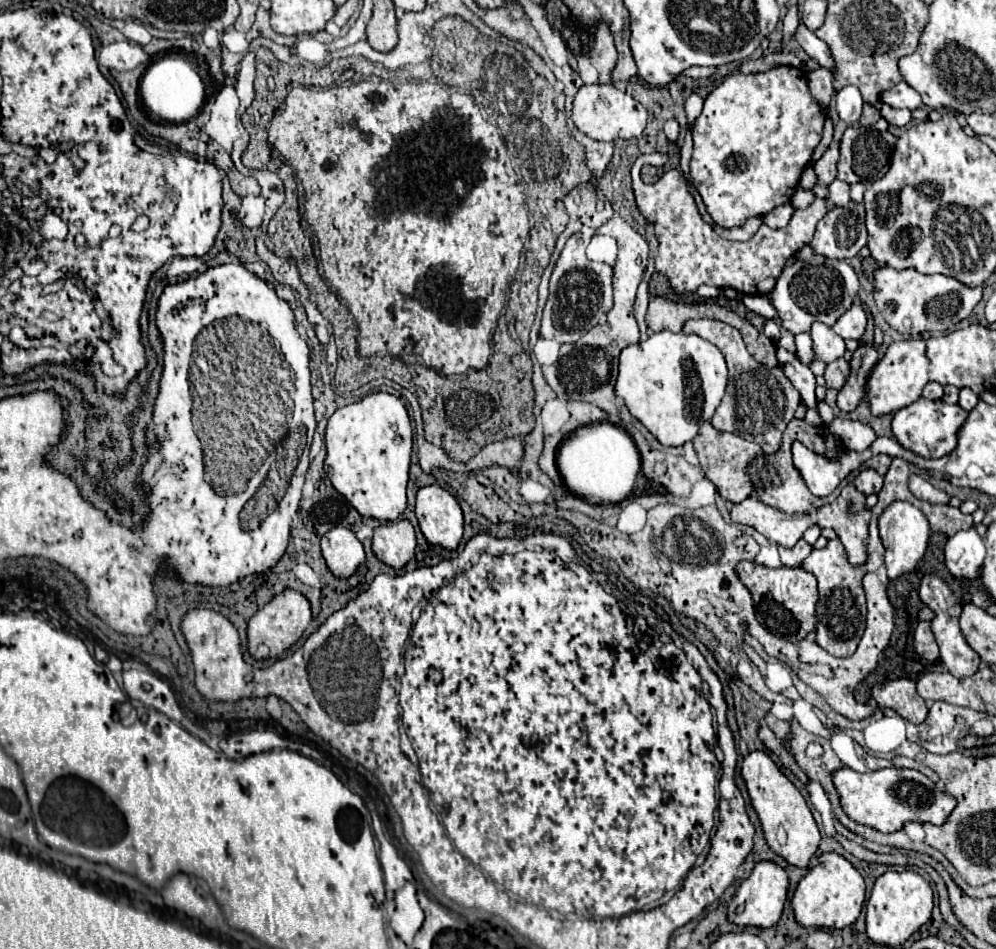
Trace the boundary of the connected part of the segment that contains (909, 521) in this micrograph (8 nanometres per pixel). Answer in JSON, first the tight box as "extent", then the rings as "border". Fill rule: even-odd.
{"extent":[878,501,930,579],"border":[[[894,501],[894,503],[890,503],[882,511],[882,515],[878,517],[878,531],[880,531],[882,545],[886,547],[884,565],[888,569],[888,577],[890,579],[896,579],[896,577],[912,571],[916,567],[918,559],[926,553],[928,537],[930,537],[928,519],[912,503],[906,503],[906,501]]]}

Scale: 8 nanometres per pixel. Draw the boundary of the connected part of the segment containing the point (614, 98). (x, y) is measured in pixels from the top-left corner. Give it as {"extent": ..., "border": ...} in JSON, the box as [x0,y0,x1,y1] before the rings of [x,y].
{"extent":[572,85,646,141],"border":[[[582,85],[574,97],[572,121],[578,131],[596,141],[632,139],[640,137],[646,127],[646,109],[630,93],[614,85]]]}

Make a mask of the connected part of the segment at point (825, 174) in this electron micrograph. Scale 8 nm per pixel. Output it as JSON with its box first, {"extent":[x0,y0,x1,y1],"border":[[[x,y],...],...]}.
{"extent":[814,147,838,185],"border":[[[830,147],[816,163],[814,163],[814,173],[816,173],[816,185],[830,185],[836,179],[836,163],[838,163],[838,149]]]}

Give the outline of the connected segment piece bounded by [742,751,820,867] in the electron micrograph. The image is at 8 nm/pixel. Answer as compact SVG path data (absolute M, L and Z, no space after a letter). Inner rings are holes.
M752 751L750 755L744 757L742 777L744 777L746 789L750 795L750 803L760 819L768 847L776 855L780 855L786 863L790 863L794 867L808 867L812 855L818 849L820 831L812 817L812 811L808 809L804 797L800 795L800 791L786 779L786 775L778 769L778 765L764 751ZM778 829L784 829L784 833L786 833L784 843L782 843L782 839L776 839Z

